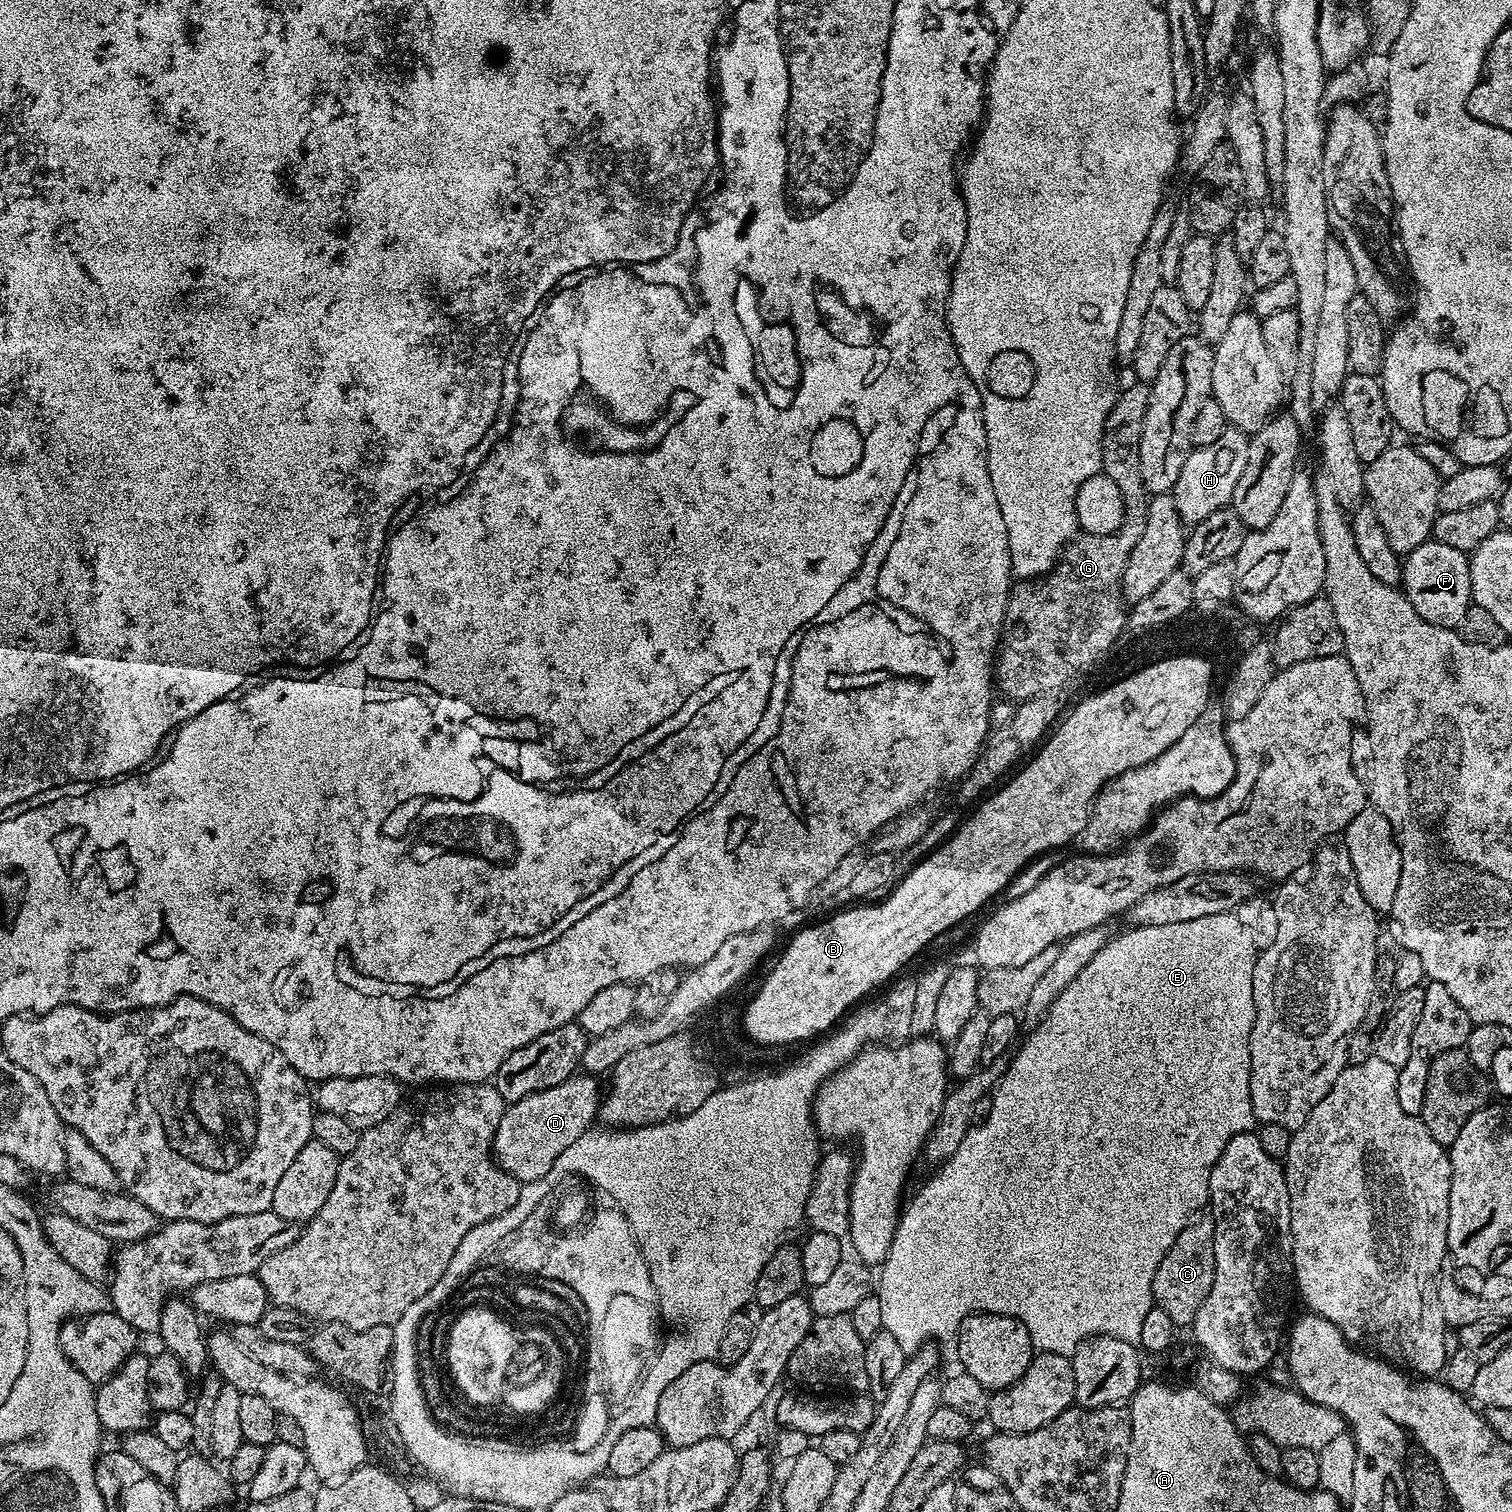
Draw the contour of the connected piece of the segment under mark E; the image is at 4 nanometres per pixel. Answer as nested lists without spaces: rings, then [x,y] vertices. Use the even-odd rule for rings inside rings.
[[[1235,912],[1210,914],[1206,918],[1194,918],[1194,922],[1170,922],[1170,926],[1132,926],[1127,930],[1129,932],[1124,932],[1121,936],[1120,933],[1113,935],[1108,944],[1102,946],[1102,950],[1098,950],[1098,954],[1094,954],[1094,958],[1090,958],[1090,966],[1086,966],[1086,970],[1082,970],[1082,974],[1078,974],[1078,978],[1074,978],[1074,982],[1070,982],[1070,986],[1066,986],[1066,990],[1062,990],[1062,994],[1058,994],[1054,1006],[1050,1006],[1044,1019],[1029,1031],[1032,1033],[1025,1038],[1024,1045],[1022,1045],[1022,1040],[1019,1047],[1015,1049],[1016,1057],[1012,1061],[1010,1059],[1007,1061],[1004,1075],[1000,1077],[1000,1083],[991,1091],[993,1106],[990,1114],[985,1120],[979,1121],[968,1129],[968,1136],[962,1138],[962,1146],[958,1146],[958,1150],[954,1150],[952,1157],[933,1171],[936,1173],[921,1186],[920,1193],[912,1201],[909,1199],[903,1205],[900,1220],[896,1224],[896,1233],[890,1242],[890,1250],[886,1254],[884,1263],[878,1268],[878,1295],[882,1302],[884,1331],[894,1334],[898,1346],[902,1346],[905,1357],[913,1356],[923,1344],[941,1342],[940,1340],[946,1339],[947,1336],[948,1339],[955,1337],[962,1322],[975,1312],[1002,1314],[1020,1320],[1022,1326],[1026,1326],[1032,1339],[1032,1347],[1036,1352],[1049,1352],[1071,1357],[1083,1340],[1089,1340],[1091,1336],[1098,1335],[1122,1338],[1122,1342],[1139,1345],[1142,1322],[1154,1306],[1152,1287],[1154,1286],[1154,1270],[1158,1270],[1158,1262],[1162,1262],[1162,1258],[1166,1258],[1166,1250],[1170,1250],[1170,1246],[1174,1246],[1174,1238],[1178,1238],[1178,1234],[1182,1234],[1185,1226],[1198,1215],[1203,1209],[1200,1207],[1203,1204],[1205,1207],[1209,1203],[1210,1170],[1214,1166],[1214,1162],[1218,1162],[1222,1150],[1226,1150],[1226,1144],[1230,1142],[1230,1138],[1243,1132],[1251,1132],[1257,1127],[1258,1121],[1250,1102],[1250,1034],[1254,1030],[1254,1018],[1256,1017],[1252,983],[1254,982],[1254,966],[1258,950],[1254,946],[1254,942],[1250,942],[1246,929],[1238,923]]]

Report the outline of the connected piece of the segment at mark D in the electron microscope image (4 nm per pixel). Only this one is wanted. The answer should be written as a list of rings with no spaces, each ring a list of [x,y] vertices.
[[[592,1074],[569,1076],[566,1082],[550,1086],[550,1090],[535,1092],[507,1105],[492,1143],[492,1154],[500,1169],[521,1182],[540,1180],[542,1174],[555,1169],[558,1154],[582,1138],[597,1121],[602,1084],[596,1080],[599,1079]]]

